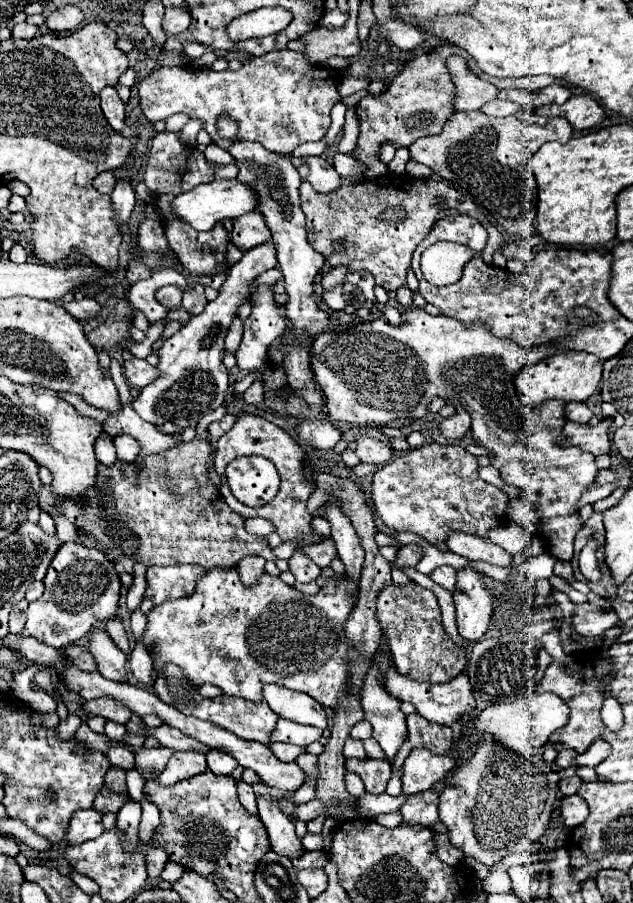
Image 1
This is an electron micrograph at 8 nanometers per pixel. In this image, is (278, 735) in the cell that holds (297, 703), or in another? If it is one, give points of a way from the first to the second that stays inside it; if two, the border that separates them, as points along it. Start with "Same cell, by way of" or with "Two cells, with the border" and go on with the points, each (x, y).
Two cells, with the border (279, 718), (294, 721), (296, 722), (296, 724), (315, 726), (316, 728), (321, 728), (323, 731)

